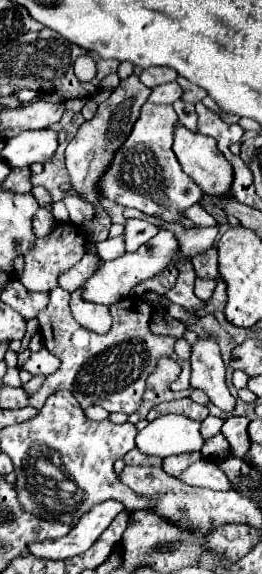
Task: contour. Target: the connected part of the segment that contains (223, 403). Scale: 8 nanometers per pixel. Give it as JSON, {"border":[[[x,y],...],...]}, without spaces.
{"border":[[[214,336],[198,338],[198,342],[192,346],[190,364],[192,364],[192,378],[190,378],[192,388],[204,390],[212,404],[230,412],[236,400],[228,392],[228,386],[224,382],[226,370]]]}

